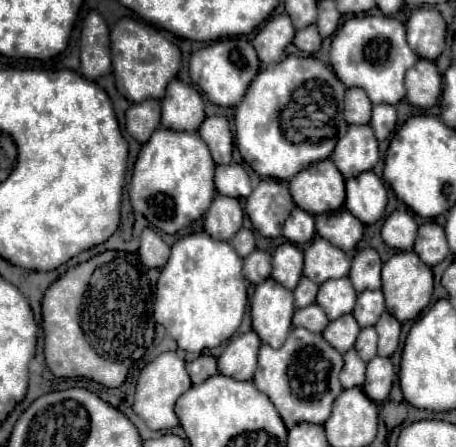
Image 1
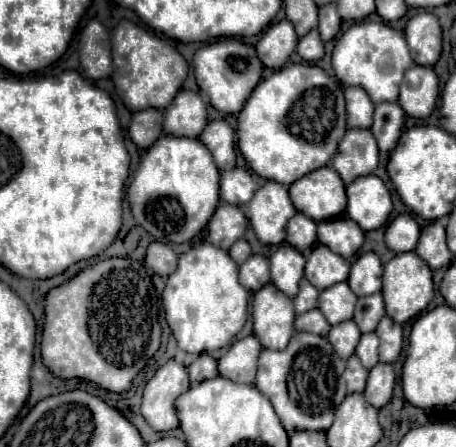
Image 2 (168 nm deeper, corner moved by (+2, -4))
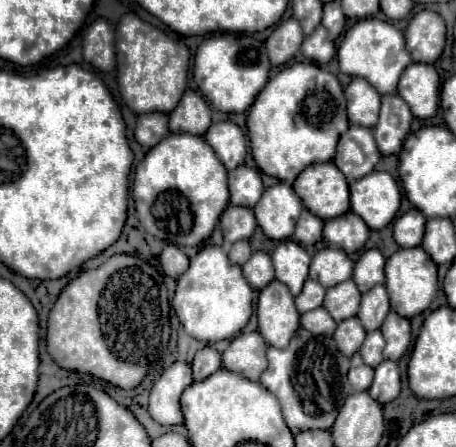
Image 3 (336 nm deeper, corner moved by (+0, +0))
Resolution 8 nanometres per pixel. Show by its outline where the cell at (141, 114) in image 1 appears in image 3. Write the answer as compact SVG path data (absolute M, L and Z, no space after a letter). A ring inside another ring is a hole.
M153 112L153 114L143 114L137 118L137 126L135 126L135 138L143 148L153 148L163 136L169 134L169 116L161 114L161 112Z

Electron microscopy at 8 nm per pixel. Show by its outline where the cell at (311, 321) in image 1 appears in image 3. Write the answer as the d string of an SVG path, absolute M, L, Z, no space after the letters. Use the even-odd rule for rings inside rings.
M317 308L317 310L301 314L301 326L305 330L309 330L311 334L331 336L333 330L335 330L335 326L337 326L337 322L329 316L329 312L325 308Z

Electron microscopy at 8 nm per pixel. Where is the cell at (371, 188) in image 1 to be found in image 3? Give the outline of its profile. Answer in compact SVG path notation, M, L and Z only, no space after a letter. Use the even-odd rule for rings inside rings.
M373 172L351 184L351 210L365 220L371 230L383 230L399 212L401 192L395 178L389 172Z

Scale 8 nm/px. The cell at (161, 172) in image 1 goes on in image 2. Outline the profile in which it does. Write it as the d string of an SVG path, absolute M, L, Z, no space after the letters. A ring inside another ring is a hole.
M163 134L147 148L127 188L133 218L159 242L187 242L209 222L219 204L219 170L199 138Z

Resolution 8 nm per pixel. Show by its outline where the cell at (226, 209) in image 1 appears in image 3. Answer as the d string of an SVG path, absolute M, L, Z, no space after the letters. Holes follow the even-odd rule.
M229 204L227 210L221 216L221 230L227 242L237 242L237 240L249 240L255 232L255 214L249 208L243 206L233 206Z

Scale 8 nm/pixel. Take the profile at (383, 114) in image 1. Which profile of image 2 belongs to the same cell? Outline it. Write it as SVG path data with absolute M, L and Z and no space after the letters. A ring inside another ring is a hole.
M381 102L375 106L375 118L371 132L379 144L379 150L391 152L401 136L403 126L403 108L397 102Z

